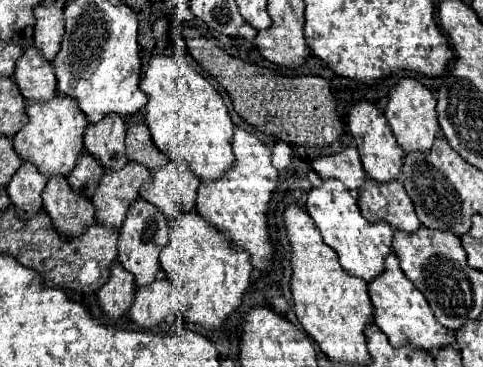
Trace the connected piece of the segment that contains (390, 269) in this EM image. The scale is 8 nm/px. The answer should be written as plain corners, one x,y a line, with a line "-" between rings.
393,251
385,257
385,271
379,273
373,281
369,281
367,287
369,287
369,297
373,303
373,319
377,327
389,337
391,345
399,347
411,341
413,345
419,345
431,351
431,349
439,349
445,343
455,343
453,333
447,335
449,331
443,325
439,325
439,321
435,319
423,293
401,271
399,257

